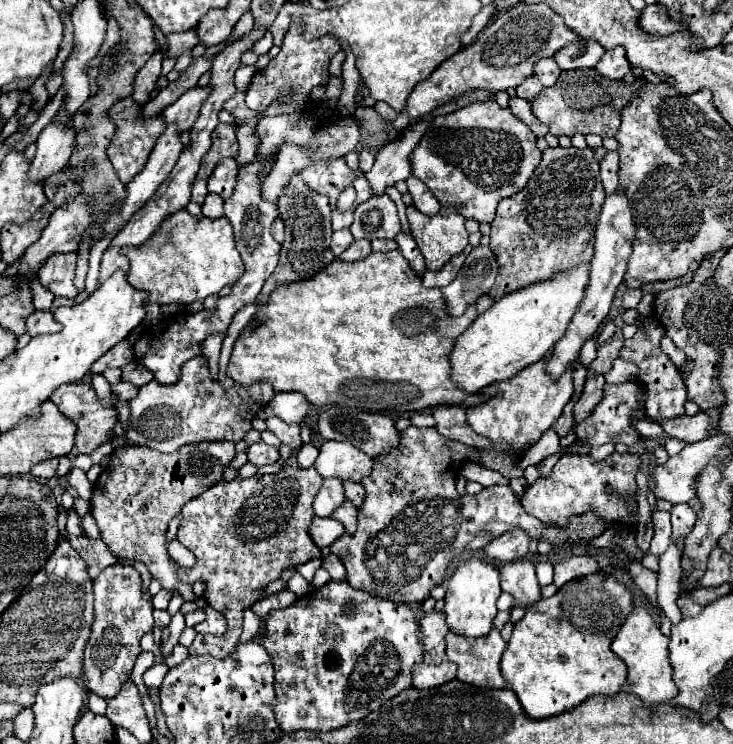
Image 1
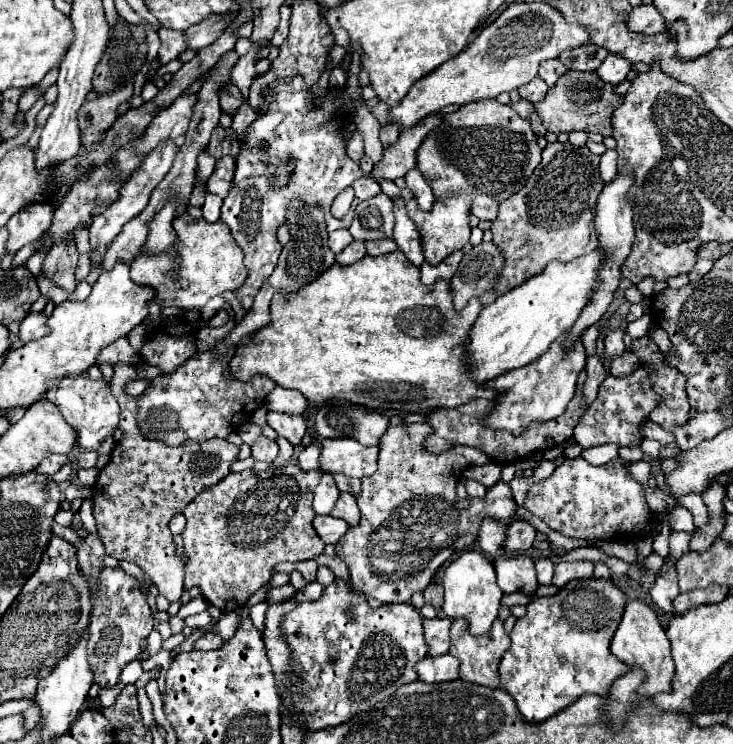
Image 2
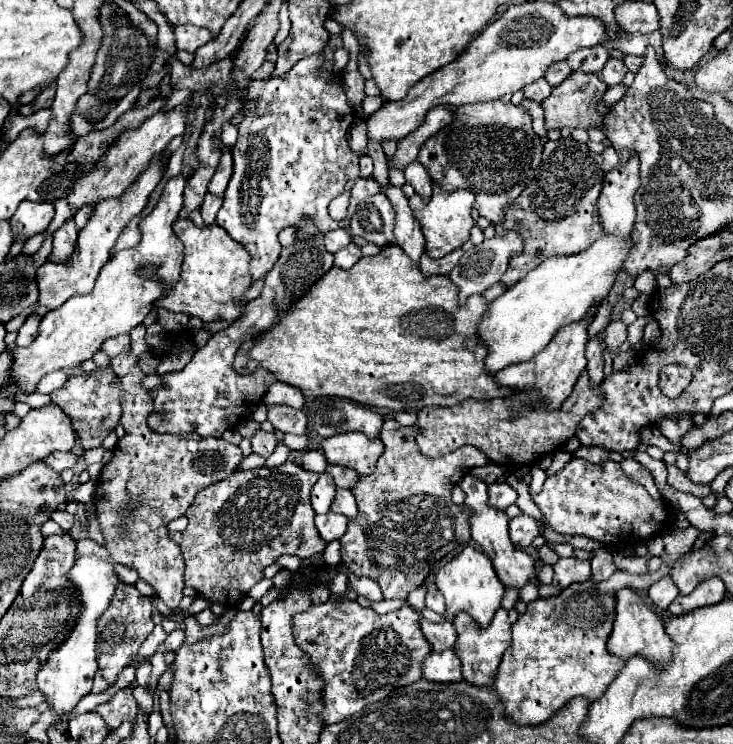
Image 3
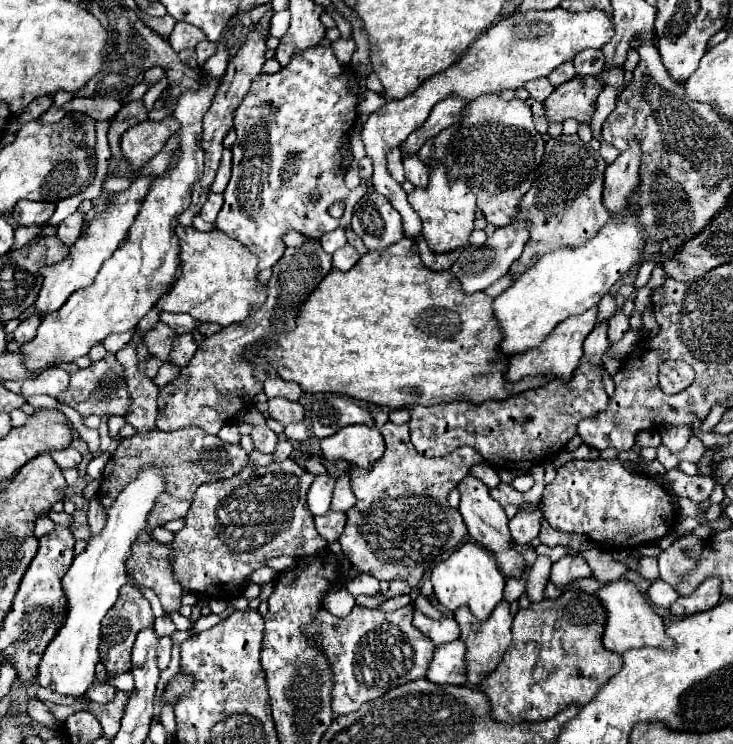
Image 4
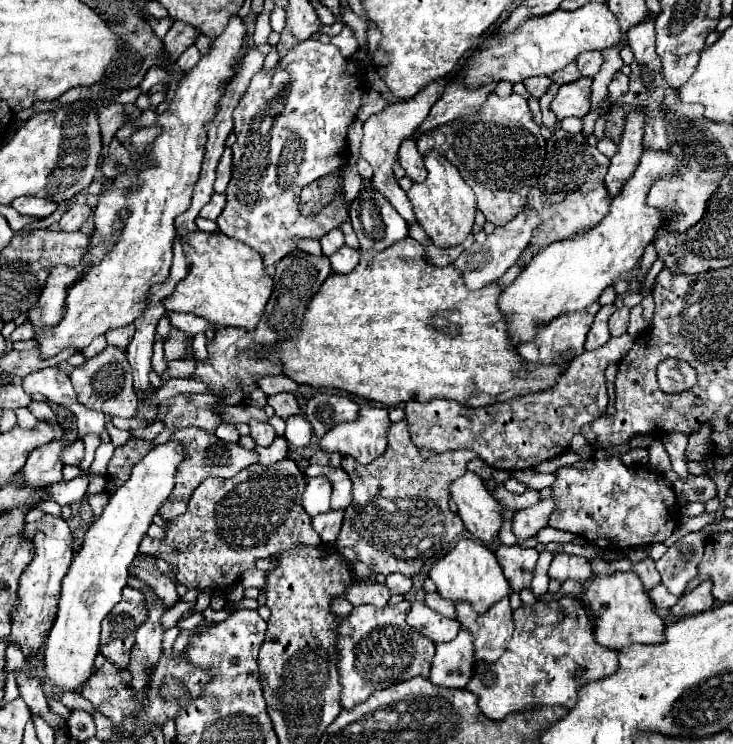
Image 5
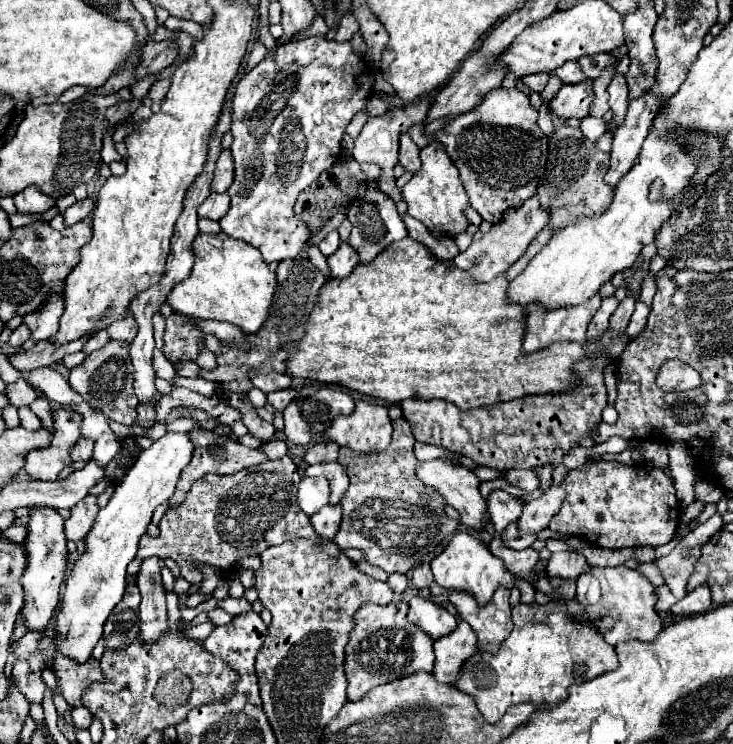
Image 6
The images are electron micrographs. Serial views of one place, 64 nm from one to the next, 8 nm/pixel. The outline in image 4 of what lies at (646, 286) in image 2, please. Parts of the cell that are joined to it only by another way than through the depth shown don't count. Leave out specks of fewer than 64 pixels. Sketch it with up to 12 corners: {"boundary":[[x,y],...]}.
{"boundary":[[654,254],[648,260],[640,264],[636,282],[636,288],[648,282],[650,272],[652,272],[656,262]]}

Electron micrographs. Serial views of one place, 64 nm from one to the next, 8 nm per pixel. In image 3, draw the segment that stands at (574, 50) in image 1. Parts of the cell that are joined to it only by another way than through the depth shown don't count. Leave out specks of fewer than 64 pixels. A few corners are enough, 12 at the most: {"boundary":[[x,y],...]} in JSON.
{"boundary":[[583,48],[566,58],[572,70],[599,72],[607,48]]}

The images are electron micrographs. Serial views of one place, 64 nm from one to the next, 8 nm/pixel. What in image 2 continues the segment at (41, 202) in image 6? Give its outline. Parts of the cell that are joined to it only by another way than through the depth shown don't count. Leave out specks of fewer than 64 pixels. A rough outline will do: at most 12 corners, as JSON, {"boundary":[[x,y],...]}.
{"boundary":[[30,204],[8,220],[8,252],[38,240],[54,206]]}

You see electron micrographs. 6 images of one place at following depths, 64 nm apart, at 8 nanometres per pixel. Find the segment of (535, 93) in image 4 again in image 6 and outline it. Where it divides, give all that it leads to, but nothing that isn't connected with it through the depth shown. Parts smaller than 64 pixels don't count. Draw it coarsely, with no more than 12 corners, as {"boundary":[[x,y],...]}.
{"boundary":[[544,72],[524,76],[524,82],[530,90],[542,92],[548,74]]}

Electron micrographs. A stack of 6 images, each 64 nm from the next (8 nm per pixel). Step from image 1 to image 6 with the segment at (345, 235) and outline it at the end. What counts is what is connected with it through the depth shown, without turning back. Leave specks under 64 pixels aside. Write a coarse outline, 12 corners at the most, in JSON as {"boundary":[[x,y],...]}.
{"boundary":[[336,230],[330,232],[320,244],[324,256],[334,254],[340,246]]}

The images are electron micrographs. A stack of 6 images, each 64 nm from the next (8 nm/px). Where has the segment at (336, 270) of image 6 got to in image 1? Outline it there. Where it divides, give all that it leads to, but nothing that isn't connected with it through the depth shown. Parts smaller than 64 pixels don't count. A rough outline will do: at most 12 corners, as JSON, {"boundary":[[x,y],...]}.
{"boundary":[[354,240],[350,248],[338,258],[344,262],[356,262],[366,258],[370,240]]}

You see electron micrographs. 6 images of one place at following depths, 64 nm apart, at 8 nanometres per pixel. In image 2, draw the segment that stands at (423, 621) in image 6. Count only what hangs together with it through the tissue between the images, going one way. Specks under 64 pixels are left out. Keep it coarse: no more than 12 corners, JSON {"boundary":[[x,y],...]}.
{"boundary":[[448,618],[424,620],[428,656],[446,654],[450,648]]}

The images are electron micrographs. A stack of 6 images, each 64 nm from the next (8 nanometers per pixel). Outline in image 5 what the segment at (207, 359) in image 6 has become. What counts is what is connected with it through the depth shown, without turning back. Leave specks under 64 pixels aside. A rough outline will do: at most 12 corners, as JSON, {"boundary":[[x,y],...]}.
{"boundary":[[204,333],[193,336],[194,358],[207,359],[207,342]]}

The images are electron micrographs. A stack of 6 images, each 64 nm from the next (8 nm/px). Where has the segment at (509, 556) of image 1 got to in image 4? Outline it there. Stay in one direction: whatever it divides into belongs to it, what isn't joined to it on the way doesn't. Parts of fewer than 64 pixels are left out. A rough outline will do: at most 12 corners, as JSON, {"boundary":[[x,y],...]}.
{"boundary":[[518,510],[510,520],[512,540],[520,546],[538,536],[544,510]]}

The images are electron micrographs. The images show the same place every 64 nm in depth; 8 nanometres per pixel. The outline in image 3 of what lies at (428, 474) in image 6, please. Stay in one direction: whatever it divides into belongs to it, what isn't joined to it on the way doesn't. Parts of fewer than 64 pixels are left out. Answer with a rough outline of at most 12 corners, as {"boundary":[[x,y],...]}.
{"boundary":[[470,476],[464,508],[472,540],[504,586],[522,588],[534,560],[508,536],[506,512],[488,504],[488,484]]}

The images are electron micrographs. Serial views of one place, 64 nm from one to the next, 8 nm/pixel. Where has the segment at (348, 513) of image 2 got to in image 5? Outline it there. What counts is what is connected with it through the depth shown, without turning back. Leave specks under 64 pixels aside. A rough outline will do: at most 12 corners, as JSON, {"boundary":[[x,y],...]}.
{"boundary":[[306,468],[306,476],[326,476],[332,484],[332,508],[346,508],[352,482],[342,468]]}

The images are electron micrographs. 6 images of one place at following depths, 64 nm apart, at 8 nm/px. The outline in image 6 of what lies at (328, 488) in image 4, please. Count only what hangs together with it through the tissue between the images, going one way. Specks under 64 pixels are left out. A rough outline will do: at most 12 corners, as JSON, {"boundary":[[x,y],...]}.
{"boundary":[[302,478],[296,502],[312,516],[328,504],[328,480]]}

